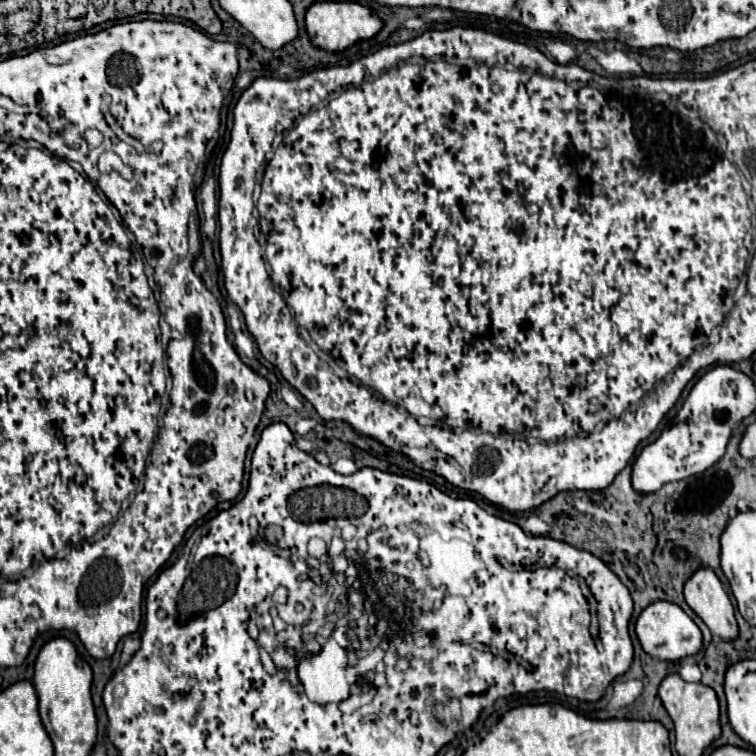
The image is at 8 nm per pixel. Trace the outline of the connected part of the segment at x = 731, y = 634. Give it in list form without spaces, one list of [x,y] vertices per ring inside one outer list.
[[[698,568],[684,582],[684,598],[712,634],[722,640],[734,640],[738,636],[732,602],[712,568]]]

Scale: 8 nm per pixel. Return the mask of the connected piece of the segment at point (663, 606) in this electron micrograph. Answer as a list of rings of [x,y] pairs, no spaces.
[[[658,600],[656,604],[650,604],[642,610],[636,620],[636,636],[646,654],[658,656],[662,660],[680,660],[684,656],[692,656],[702,646],[702,632],[694,620],[680,606],[668,604],[666,600]]]

